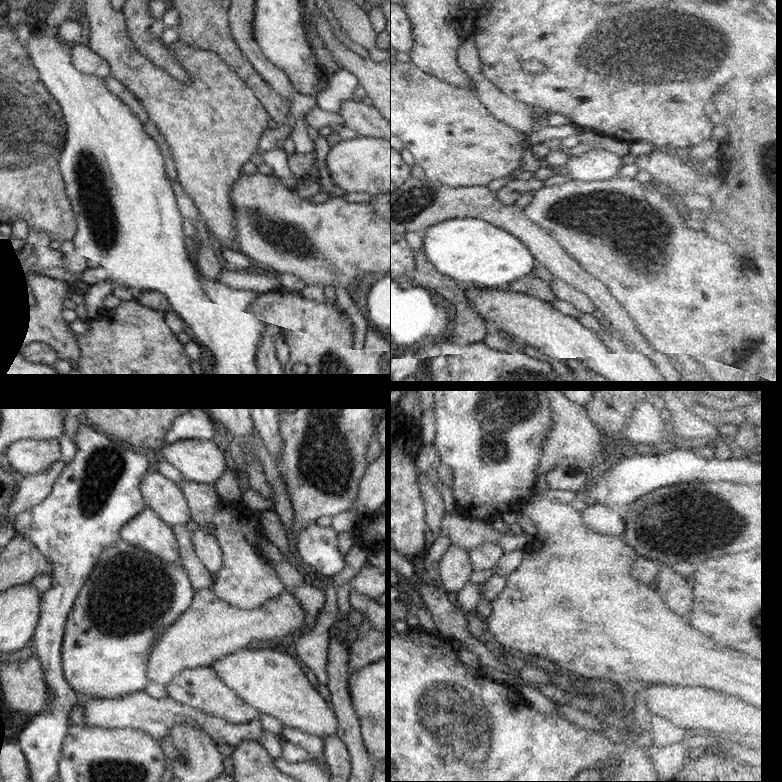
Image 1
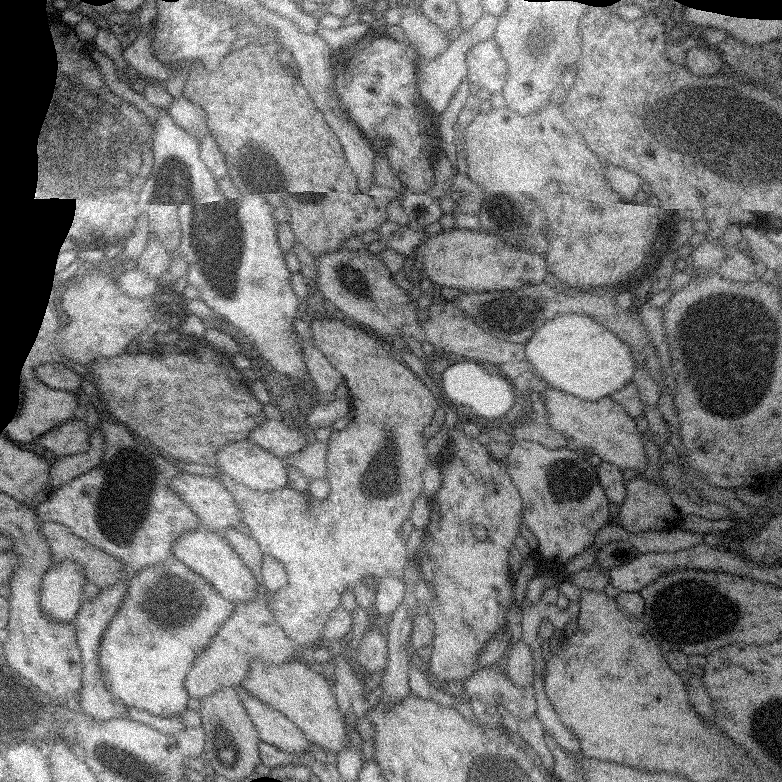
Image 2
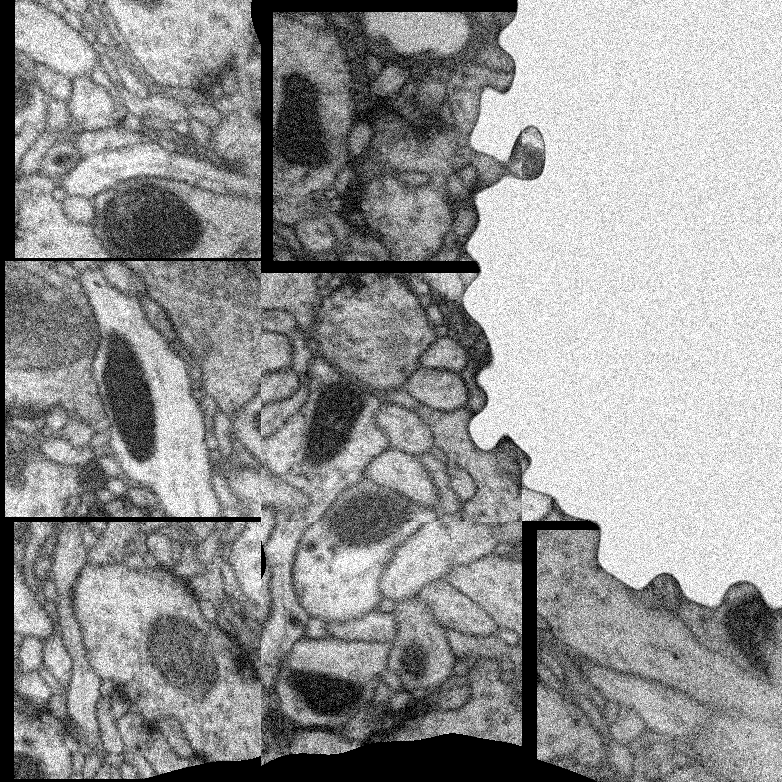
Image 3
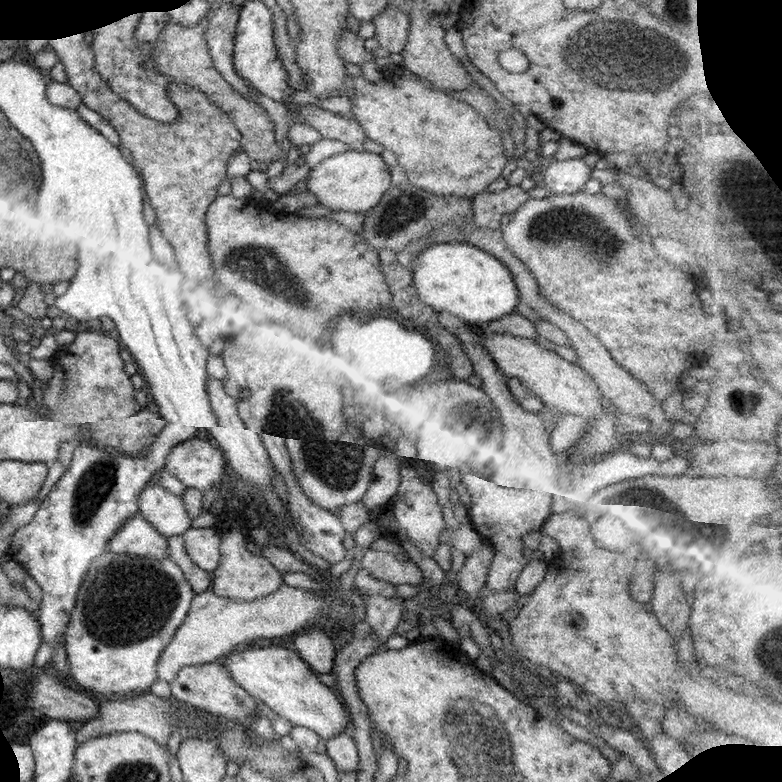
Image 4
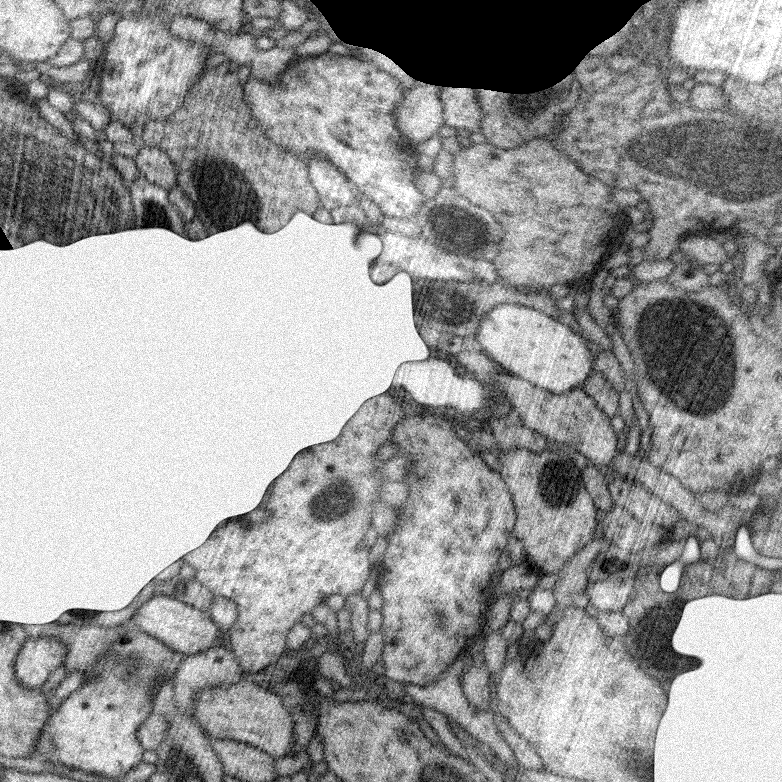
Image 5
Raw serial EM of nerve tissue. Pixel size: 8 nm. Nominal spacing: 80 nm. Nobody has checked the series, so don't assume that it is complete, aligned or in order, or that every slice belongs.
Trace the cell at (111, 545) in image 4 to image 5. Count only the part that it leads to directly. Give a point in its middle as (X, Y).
(185, 630)

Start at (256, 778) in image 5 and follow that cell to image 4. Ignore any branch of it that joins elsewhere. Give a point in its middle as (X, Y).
(206, 687)

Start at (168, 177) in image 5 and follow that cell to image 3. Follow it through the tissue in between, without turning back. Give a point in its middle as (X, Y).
(122, 278)

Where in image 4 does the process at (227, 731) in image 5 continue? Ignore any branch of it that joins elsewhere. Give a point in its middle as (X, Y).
(279, 678)

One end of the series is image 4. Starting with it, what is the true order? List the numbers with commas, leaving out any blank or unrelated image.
4, 1, 3, 2, 5

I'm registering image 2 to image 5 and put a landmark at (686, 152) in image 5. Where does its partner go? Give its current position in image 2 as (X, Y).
(685, 123)

